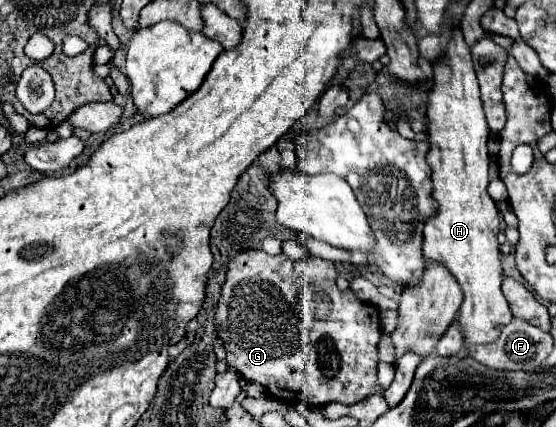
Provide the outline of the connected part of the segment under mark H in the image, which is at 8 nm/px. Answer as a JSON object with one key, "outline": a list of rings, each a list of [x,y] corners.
{"outline":[[[460,30],[448,44],[446,58],[434,62],[434,90],[428,100],[428,122],[430,152],[426,158],[432,170],[432,200],[436,202],[436,212],[424,222],[422,252],[424,258],[446,264],[464,292],[464,302],[456,316],[464,328],[464,340],[468,344],[492,342],[498,338],[498,324],[510,322],[512,312],[500,290],[502,264],[496,242],[500,226],[498,210],[486,192],[490,162],[486,142],[490,128],[482,114],[470,48]]]}

